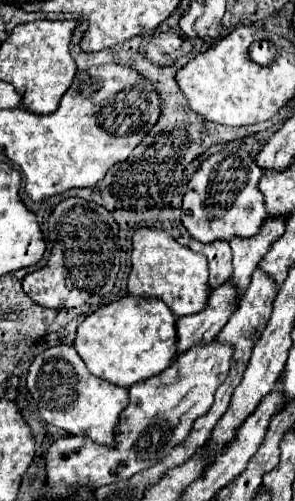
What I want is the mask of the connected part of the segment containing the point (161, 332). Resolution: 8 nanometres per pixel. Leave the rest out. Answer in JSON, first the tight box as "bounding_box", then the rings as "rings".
{"bounding_box":[74,296,176,388],"rings":[[[124,296],[114,300],[80,322],[74,348],[88,370],[120,388],[130,388],[166,368],[176,358],[176,318],[162,300]]]}

